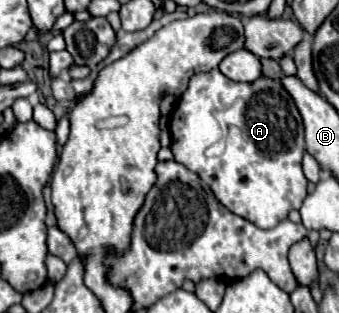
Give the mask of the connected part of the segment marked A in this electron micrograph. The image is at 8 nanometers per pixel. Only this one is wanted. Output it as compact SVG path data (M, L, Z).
M217 68L197 74L191 78L187 92L179 98L173 114L169 116L169 128L175 160L199 174L223 206L259 228L273 228L277 222L287 218L289 210L299 210L303 198L307 196L307 178L301 170L301 158L305 152L303 122L291 96L283 90L279 80L259 78L249 84L239 84L223 76Z

